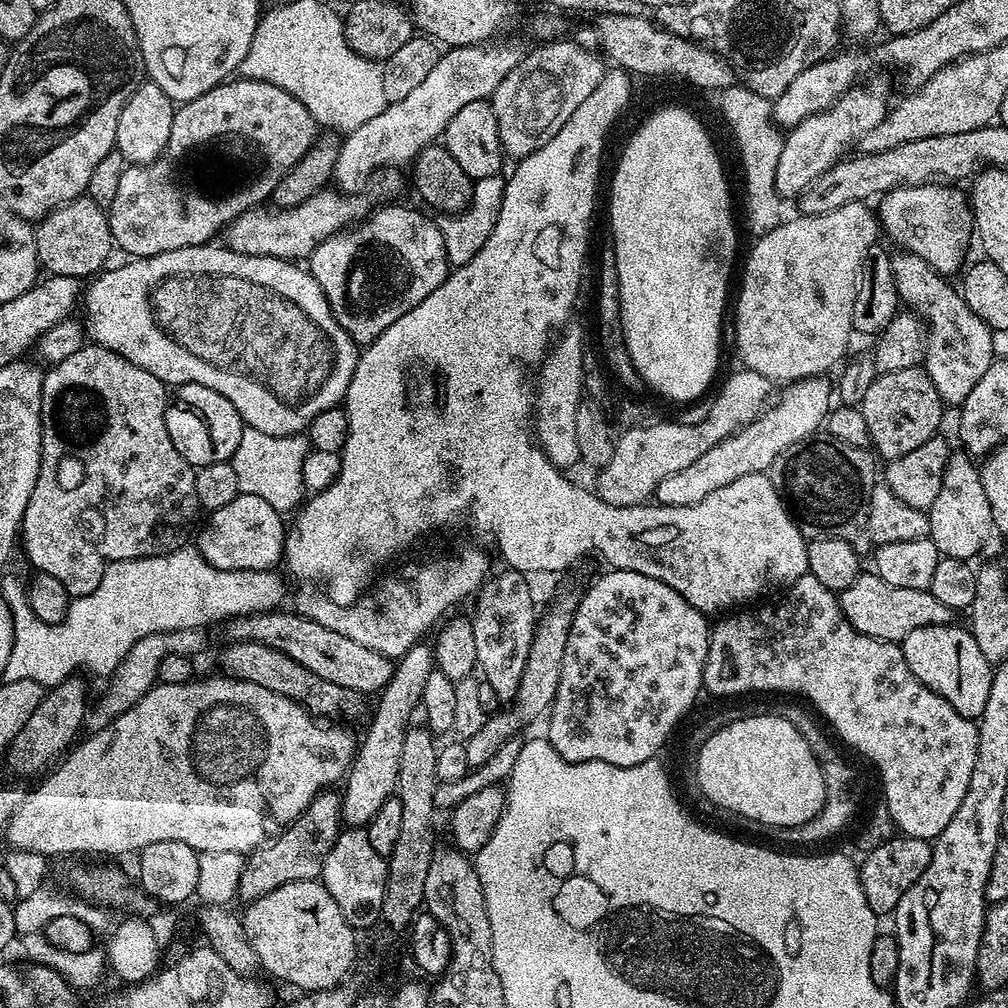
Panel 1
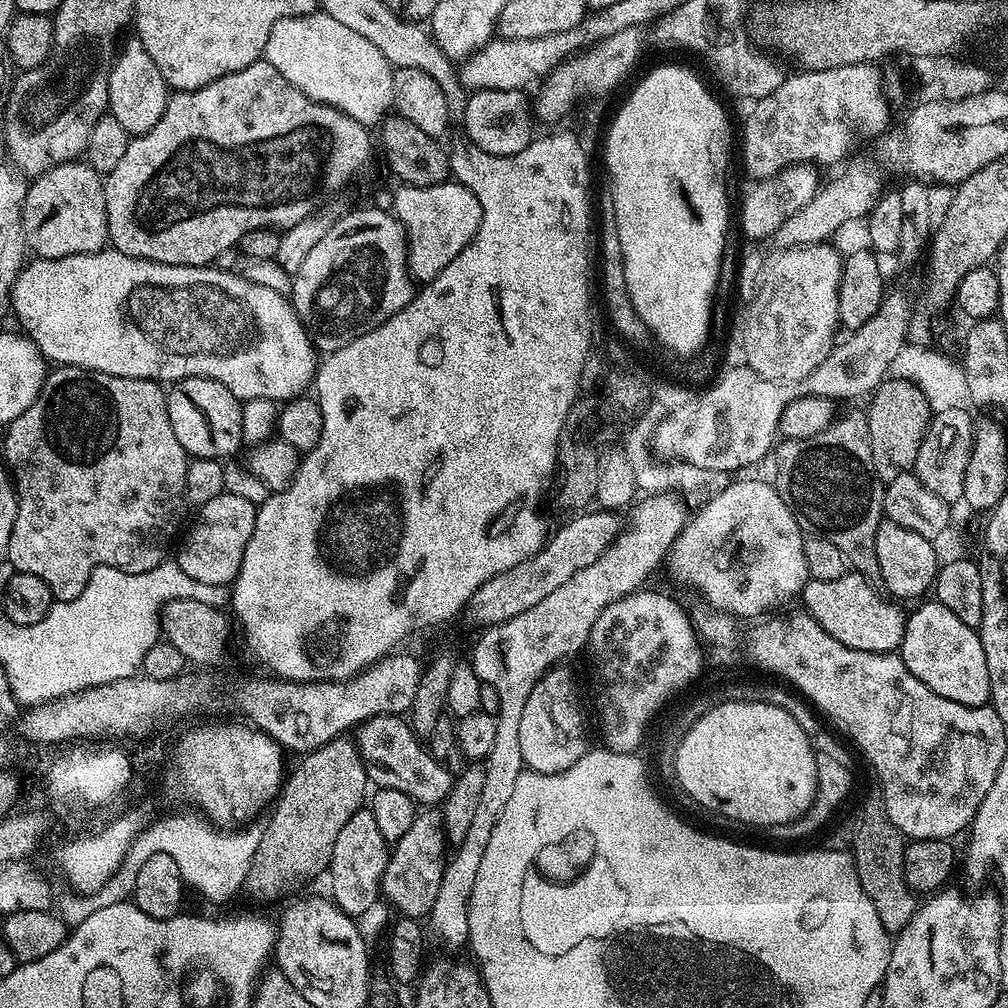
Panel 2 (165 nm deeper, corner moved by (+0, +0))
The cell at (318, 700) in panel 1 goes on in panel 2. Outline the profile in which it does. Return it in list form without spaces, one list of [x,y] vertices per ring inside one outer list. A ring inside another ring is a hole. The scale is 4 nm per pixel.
[[[375,716],[365,720],[359,725],[354,740],[364,760],[369,781],[376,788],[402,790],[402,794],[406,794],[420,806],[443,805],[452,789],[453,773],[441,761],[432,757],[404,716]]]

